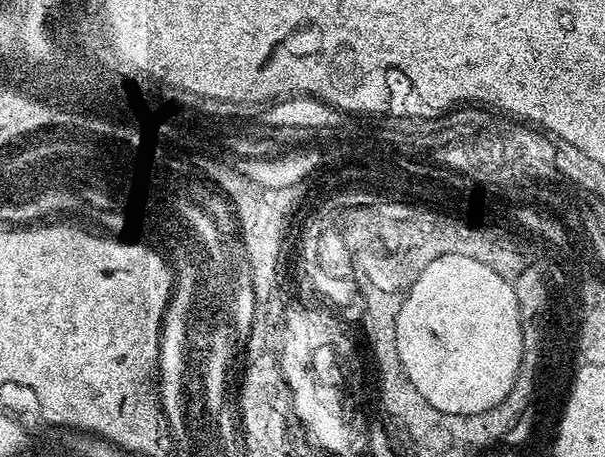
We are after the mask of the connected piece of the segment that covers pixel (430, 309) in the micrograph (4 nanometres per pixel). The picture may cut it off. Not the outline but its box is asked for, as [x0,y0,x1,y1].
[396,254,524,415]

